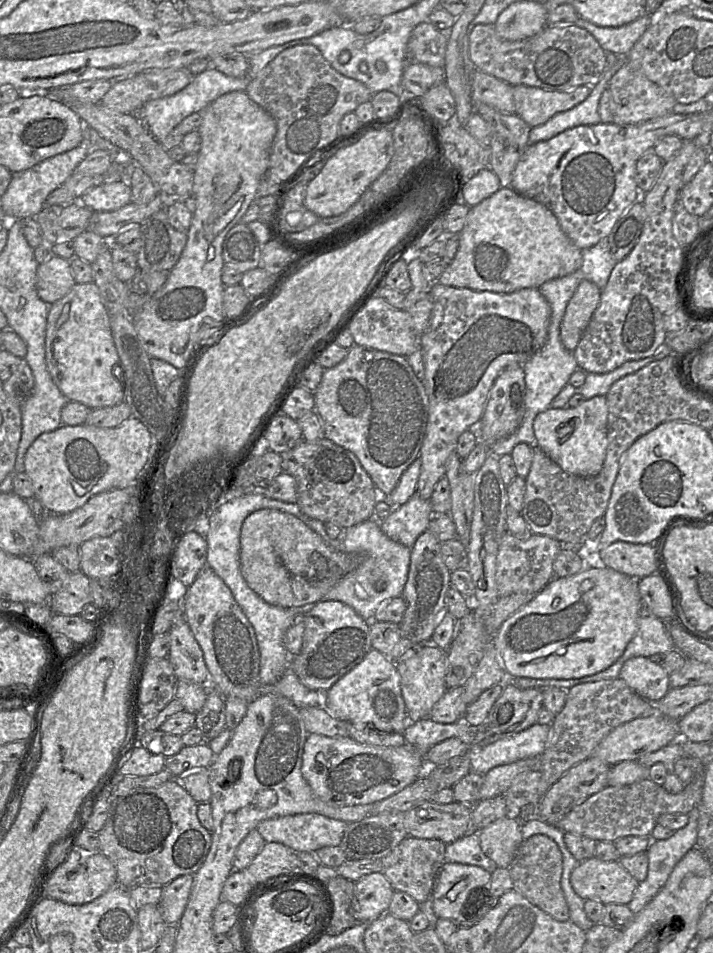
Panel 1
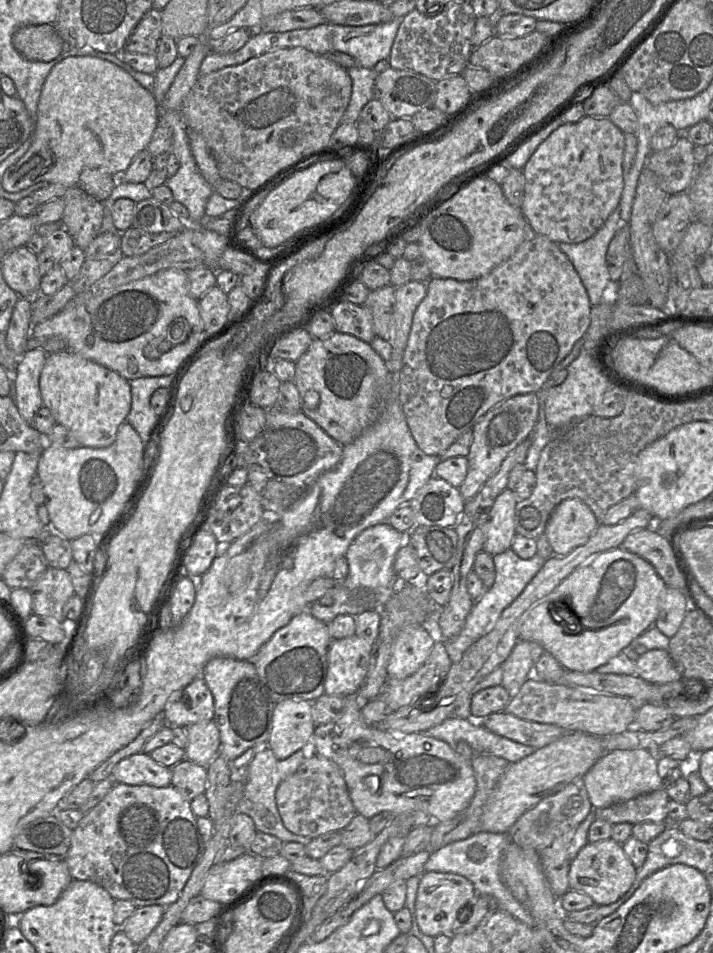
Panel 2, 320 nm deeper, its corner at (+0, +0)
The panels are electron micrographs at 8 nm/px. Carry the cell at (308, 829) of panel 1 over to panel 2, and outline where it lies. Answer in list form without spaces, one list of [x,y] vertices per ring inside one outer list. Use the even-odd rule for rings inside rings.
[[[267,747],[256,753],[247,768],[247,778],[244,794],[238,804],[238,812],[248,815],[254,822],[256,830],[273,835],[285,842],[298,842],[307,845],[312,838],[296,835],[290,832],[283,824],[282,818],[276,806],[276,790],[281,782],[292,775],[304,762],[306,756],[302,750],[298,750],[288,758],[279,760],[273,751]]]

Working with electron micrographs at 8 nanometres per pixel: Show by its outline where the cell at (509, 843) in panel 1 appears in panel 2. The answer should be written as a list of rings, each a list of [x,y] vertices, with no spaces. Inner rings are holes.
[[[357,692],[345,696],[344,699],[340,717],[330,723],[317,726],[310,739],[315,745],[316,755],[332,760],[341,769],[357,814],[370,819],[382,812],[391,812],[398,816],[422,811],[436,822],[447,822],[469,806],[476,792],[476,779],[471,762],[463,759],[446,742],[422,732],[394,733],[366,723],[361,714],[364,702],[360,700]],[[369,748],[383,751],[383,755],[373,763],[359,761],[356,755]]]

